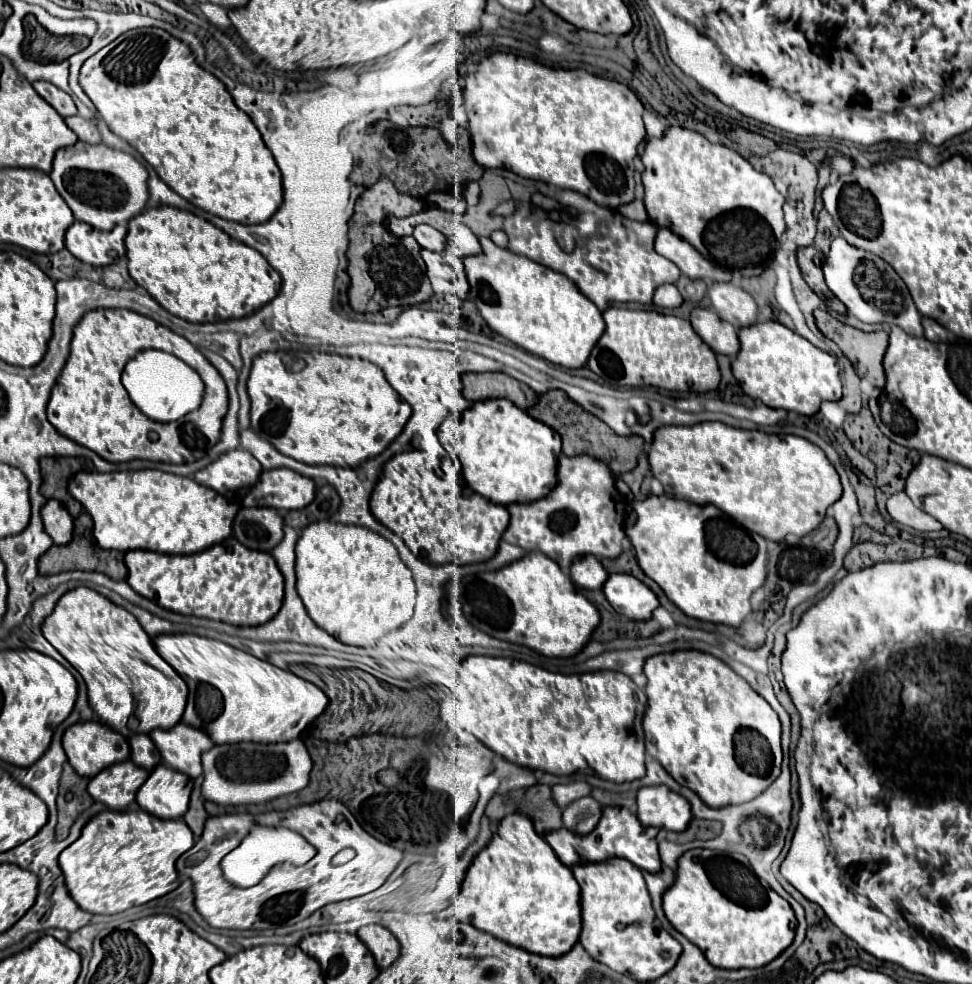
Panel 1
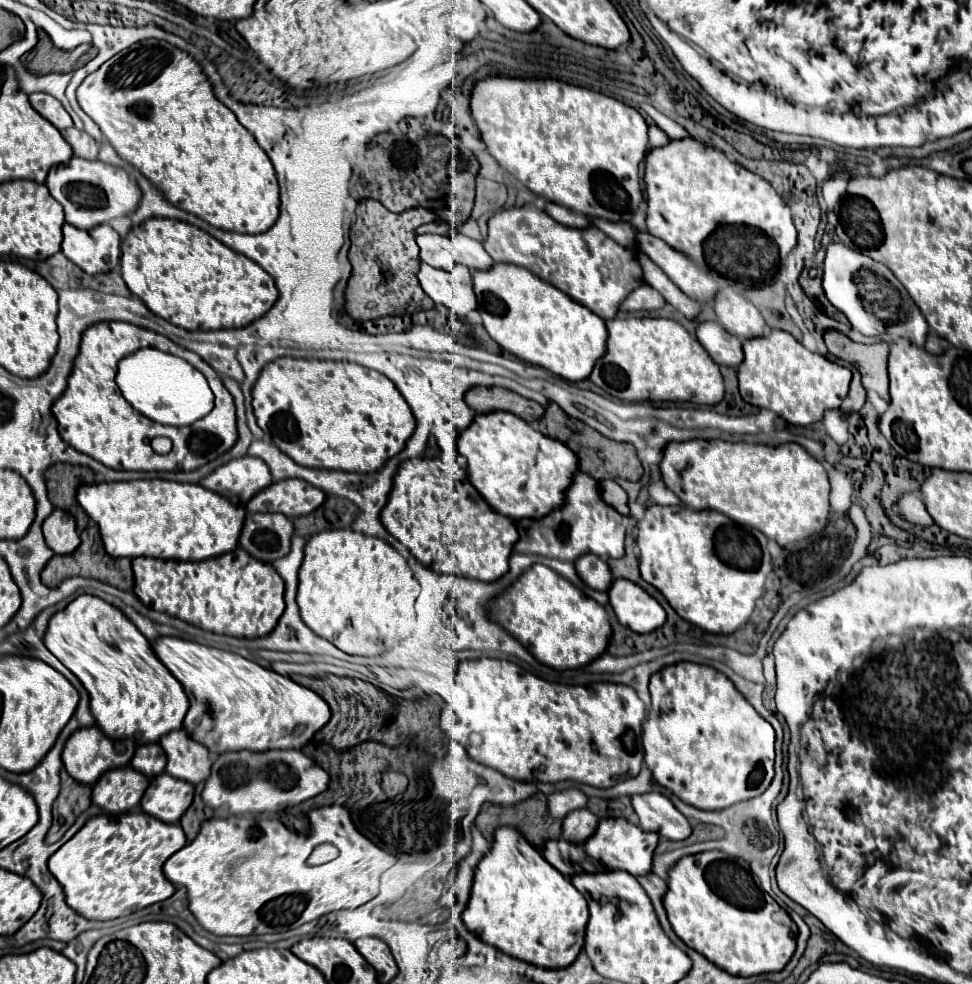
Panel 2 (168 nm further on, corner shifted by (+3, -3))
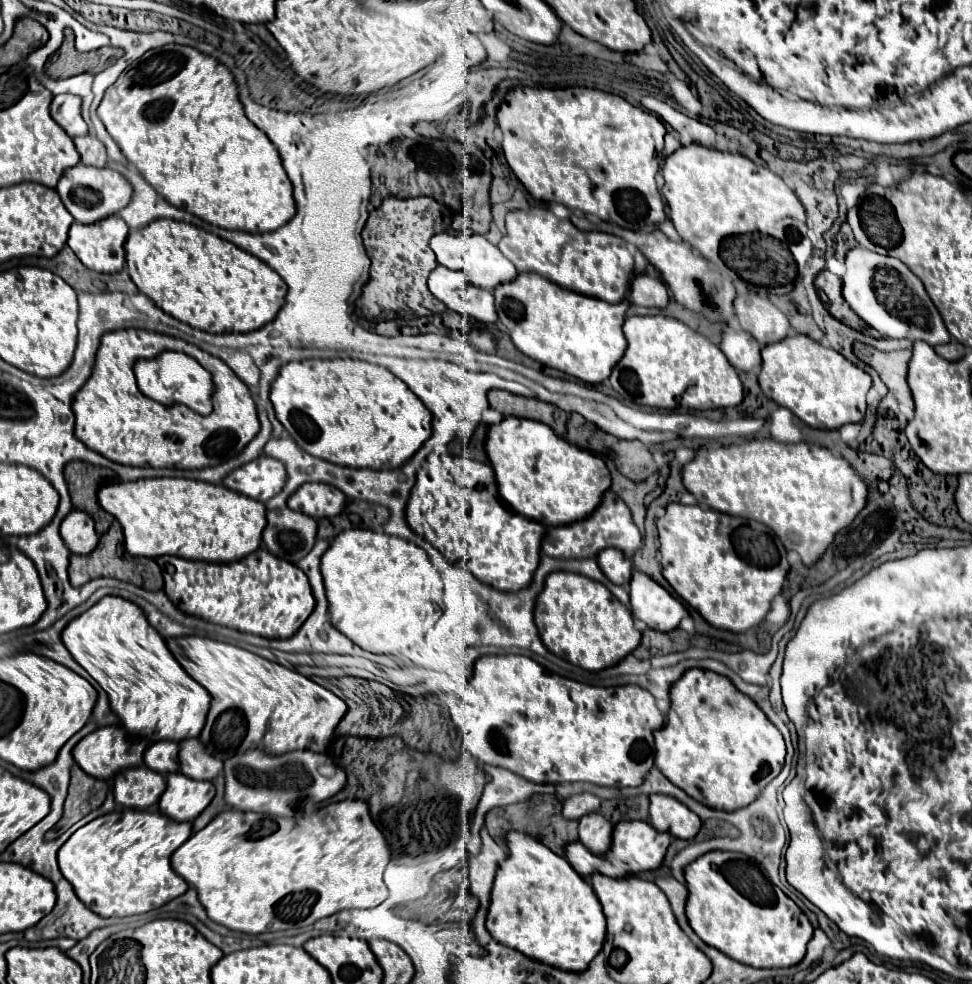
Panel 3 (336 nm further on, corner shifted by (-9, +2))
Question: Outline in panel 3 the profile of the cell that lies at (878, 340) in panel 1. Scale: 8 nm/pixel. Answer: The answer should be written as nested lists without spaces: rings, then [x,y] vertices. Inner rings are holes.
[[[859,342],[859,344],[855,344],[855,354],[865,364],[873,366],[887,386],[895,386],[895,388],[891,388],[891,394],[897,398],[897,402],[901,406],[907,406],[907,408],[913,410],[909,386],[905,384],[907,366],[909,366],[909,360],[911,360],[911,350],[897,350],[897,352],[885,354],[885,352],[879,352],[879,350]]]

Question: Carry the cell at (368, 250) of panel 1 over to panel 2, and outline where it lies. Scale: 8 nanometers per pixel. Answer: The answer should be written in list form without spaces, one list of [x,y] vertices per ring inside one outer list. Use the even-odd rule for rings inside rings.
[[[363,199],[357,205],[357,219],[351,225],[351,249],[349,261],[353,265],[347,289],[345,289],[345,309],[353,319],[367,321],[383,315],[403,315],[417,309],[431,309],[433,301],[421,289],[417,281],[419,271],[419,247],[415,243],[413,229],[419,227],[419,221],[439,221],[439,217],[425,209],[415,207],[403,213],[387,211],[375,199]]]

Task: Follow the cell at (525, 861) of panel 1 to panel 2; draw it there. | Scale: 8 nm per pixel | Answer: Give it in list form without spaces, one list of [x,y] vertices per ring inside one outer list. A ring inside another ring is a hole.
[[[497,827],[491,851],[483,857],[483,861],[479,861],[475,869],[471,897],[463,911],[465,927],[479,935],[481,941],[495,945],[499,951],[521,961],[539,967],[567,967],[575,961],[583,947],[587,919],[587,901],[571,885],[571,881],[563,877],[553,865],[549,865],[549,861],[545,861],[545,857],[531,843],[527,843],[515,827]]]

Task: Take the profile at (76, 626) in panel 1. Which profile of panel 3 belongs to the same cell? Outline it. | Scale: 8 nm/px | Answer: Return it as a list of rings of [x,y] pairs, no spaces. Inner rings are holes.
[[[105,596],[63,630],[63,644],[77,660],[77,664],[83,666],[89,676],[107,692],[111,708],[119,716],[121,726],[127,728],[127,732],[147,736],[151,738],[151,742],[181,742],[185,738],[197,738],[203,730],[207,708],[211,706],[211,696],[207,696],[207,690],[199,682],[191,680],[191,676],[183,672],[181,664],[167,648],[165,638],[161,638],[161,634],[149,624],[145,612],[137,604],[119,596]]]

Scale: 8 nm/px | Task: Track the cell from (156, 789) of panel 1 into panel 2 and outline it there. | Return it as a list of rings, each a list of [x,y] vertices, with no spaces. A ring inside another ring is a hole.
[[[161,773],[159,777],[151,779],[151,785],[141,799],[141,809],[159,821],[177,823],[191,805],[193,791],[195,789],[191,783]]]

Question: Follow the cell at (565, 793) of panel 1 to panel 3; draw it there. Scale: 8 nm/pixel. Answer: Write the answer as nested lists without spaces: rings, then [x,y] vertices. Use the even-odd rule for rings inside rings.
[[[589,792],[571,796],[563,802],[563,816],[569,820],[579,820],[587,812],[597,812],[599,804],[601,804],[601,800]]]

